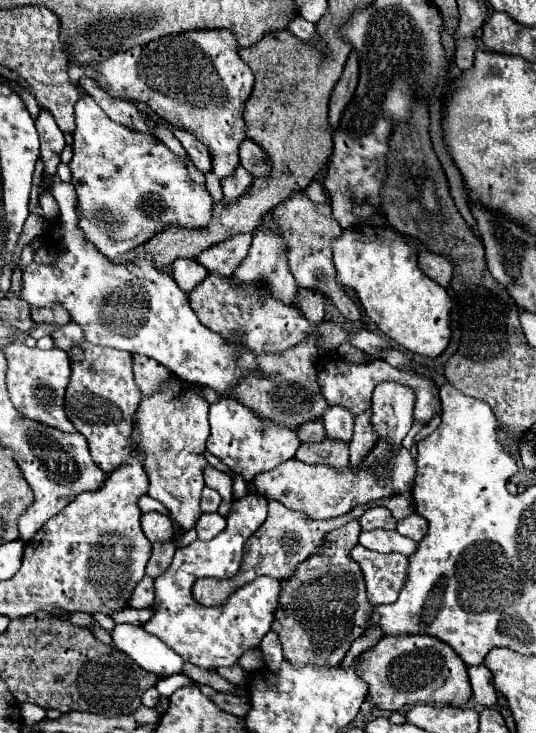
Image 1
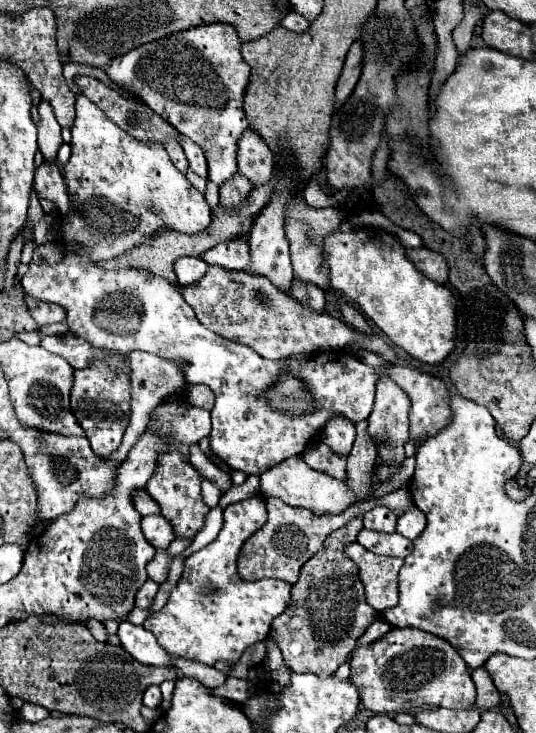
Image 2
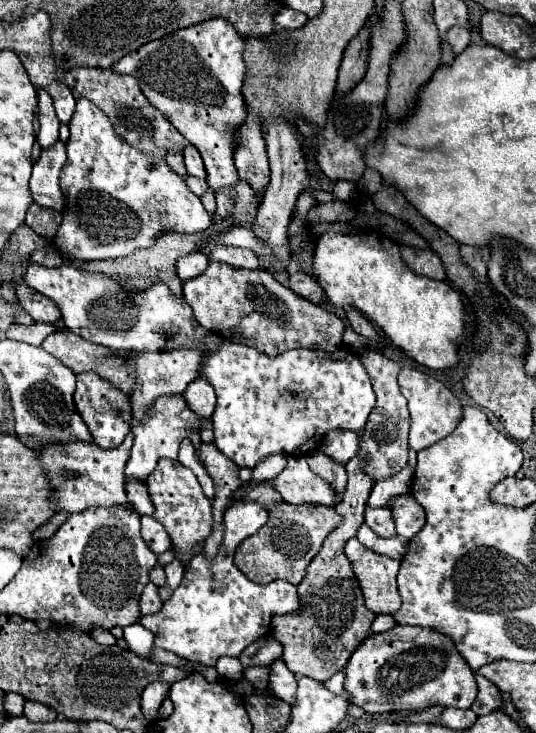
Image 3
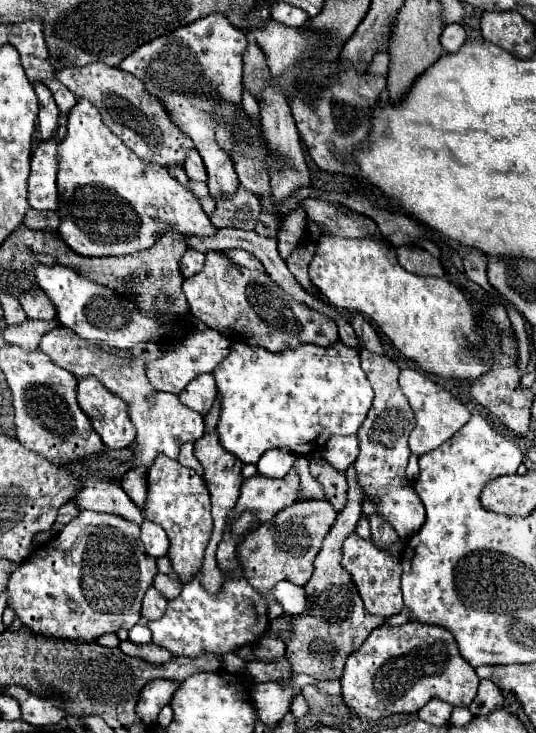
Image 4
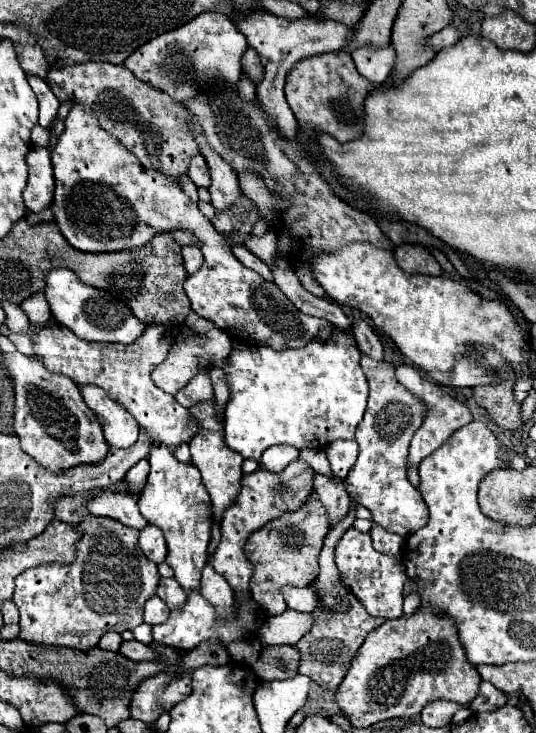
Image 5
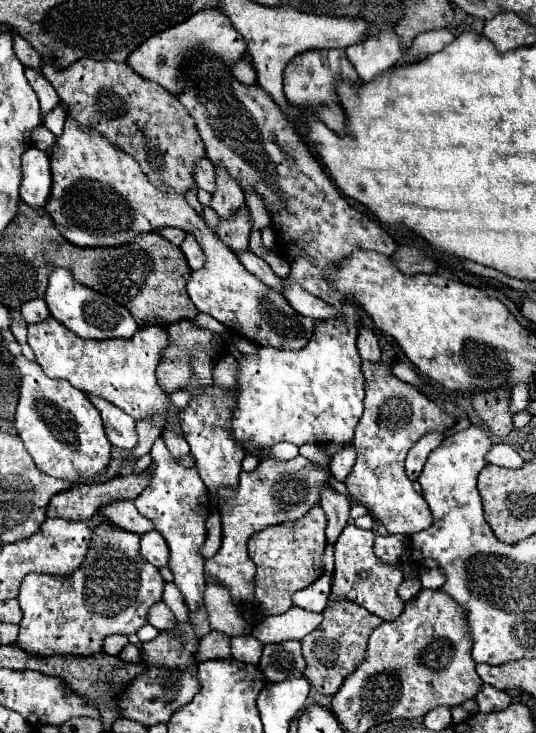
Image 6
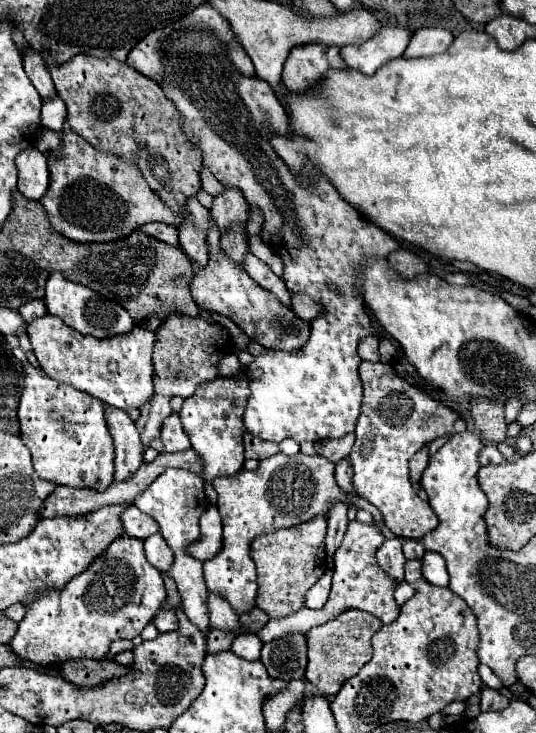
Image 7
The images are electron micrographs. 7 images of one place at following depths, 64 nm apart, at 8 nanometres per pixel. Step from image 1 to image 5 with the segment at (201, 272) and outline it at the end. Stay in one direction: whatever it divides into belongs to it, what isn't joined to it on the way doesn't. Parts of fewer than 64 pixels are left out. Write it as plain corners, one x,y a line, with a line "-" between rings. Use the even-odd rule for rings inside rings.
182,246
182,256
184,256
184,268
188,274
194,274
202,266
202,252
196,246

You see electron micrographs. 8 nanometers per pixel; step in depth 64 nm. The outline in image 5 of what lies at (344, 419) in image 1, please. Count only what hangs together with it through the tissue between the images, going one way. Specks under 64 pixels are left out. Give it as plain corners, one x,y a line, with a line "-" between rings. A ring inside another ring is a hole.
334,440
332,444
328,444
328,450
324,452
330,460
334,476
344,480
358,458
358,444
356,440

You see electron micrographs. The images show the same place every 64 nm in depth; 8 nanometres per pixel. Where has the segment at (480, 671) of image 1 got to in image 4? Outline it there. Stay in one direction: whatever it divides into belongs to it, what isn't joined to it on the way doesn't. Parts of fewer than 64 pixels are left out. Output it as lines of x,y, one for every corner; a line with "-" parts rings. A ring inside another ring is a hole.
480,680
478,696
470,704
470,712
474,716
478,716
478,714
490,714
492,710
502,708
502,704
504,704
504,696
502,696
500,688
494,682
490,682
490,680

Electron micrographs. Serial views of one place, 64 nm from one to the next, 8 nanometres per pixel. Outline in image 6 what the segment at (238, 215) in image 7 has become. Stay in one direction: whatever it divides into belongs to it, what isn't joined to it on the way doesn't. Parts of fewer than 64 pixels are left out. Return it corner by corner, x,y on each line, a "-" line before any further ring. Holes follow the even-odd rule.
216,168
216,192
212,194
210,208
216,210
220,218
232,216
244,204
244,192
236,180
226,172
226,168

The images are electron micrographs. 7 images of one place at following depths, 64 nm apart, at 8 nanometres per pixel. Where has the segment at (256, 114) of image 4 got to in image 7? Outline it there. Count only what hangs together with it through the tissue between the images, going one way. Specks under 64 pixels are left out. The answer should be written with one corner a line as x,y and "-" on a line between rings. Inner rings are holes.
230,44
230,48
228,48
228,56
230,56
234,68
236,68
242,76
248,76
248,78
254,76
254,64
252,64
250,56
244,52
242,46
238,46
238,44

